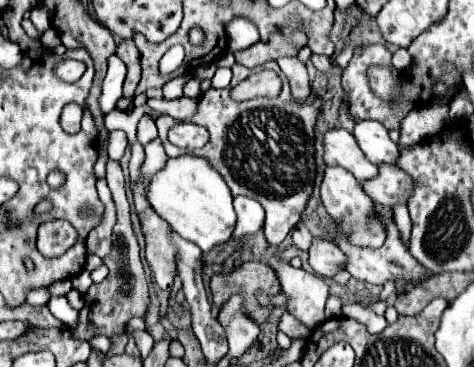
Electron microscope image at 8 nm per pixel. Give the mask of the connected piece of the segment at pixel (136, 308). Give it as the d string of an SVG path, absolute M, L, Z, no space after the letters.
M108 160L106 180L108 180L108 186L112 190L112 198L114 198L116 210L118 210L118 222L116 222L114 234L112 234L112 240L114 240L112 254L108 258L104 258L104 264L108 266L110 274L106 276L104 282L92 284L88 294L84 296L84 308L80 310L80 322L72 330L72 334L80 340L88 340L96 334L104 334L108 338L114 334L122 334L126 328L126 322L134 316L144 316L144 312L148 308L148 284L146 284L144 268L140 262L138 240L132 230L130 204L128 204L126 192L124 192L124 174L122 174L122 168L118 162Z

